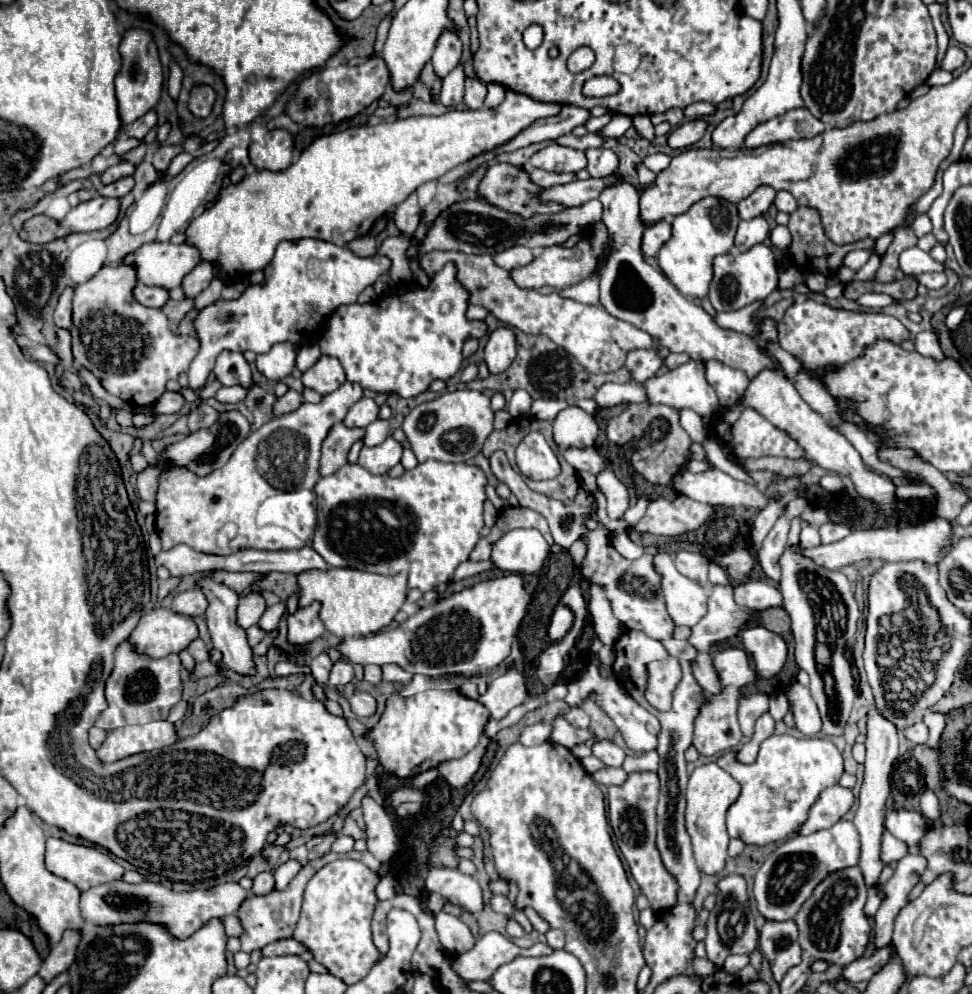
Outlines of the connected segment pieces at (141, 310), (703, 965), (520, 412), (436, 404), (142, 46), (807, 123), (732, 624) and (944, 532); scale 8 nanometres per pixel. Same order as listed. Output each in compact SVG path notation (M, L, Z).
M127 262L103 266L91 280L75 286L71 350L75 364L91 370L109 394L133 406L153 406L165 392L167 380L187 372L199 340L173 334L161 310L145 308L133 298L133 286L135 268Z
M693 958L693 970L695 970L695 974L697 976L711 976L717 968L715 968L715 964L711 964L711 960L707 960L707 958Z
M515 390L513 398L507 404L507 412L513 418L523 418L529 416L529 408L531 408L531 396L525 390Z
M455 390L415 406L405 416L403 432L419 462L429 458L441 462L469 462L493 432L493 410L485 394L477 390Z
M129 28L123 34L121 46L121 70L115 76L115 92L117 92L117 102L119 102L119 116L121 116L121 126L129 126L131 122L139 120L139 116L147 114L149 110L155 108L161 96L163 88L163 66L159 60L157 44L153 42L153 34L145 28Z
M795 108L765 124L759 124L753 132L747 134L745 146L757 148L757 146L785 142L785 140L813 138L813 136L821 134L825 128L827 126L821 120L817 120L807 108Z
M713 586L709 596L709 610L699 624L691 628L687 642L695 646L697 652L707 652L713 642L725 640L741 632L743 624L749 620L751 612L741 610L733 602L733 586Z
M931 518L923 526L907 526L897 530L895 526L887 528L877 528L877 530L853 530L851 536L827 544L827 546L817 546L805 550L805 556L811 558L815 564L827 568L827 570L839 570L849 564L857 564L861 560L873 560L881 558L885 562L901 562L901 560L923 560L929 564L939 564L939 560L947 554L951 538L951 526L947 520L941 518Z

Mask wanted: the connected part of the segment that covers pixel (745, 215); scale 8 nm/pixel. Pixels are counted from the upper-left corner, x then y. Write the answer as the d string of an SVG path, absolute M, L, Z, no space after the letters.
M759 186L751 196L743 198L741 202L737 202L741 220L751 220L751 218L755 218L755 216L765 214L767 208L773 204L775 194L777 194L777 192L775 192L771 186Z

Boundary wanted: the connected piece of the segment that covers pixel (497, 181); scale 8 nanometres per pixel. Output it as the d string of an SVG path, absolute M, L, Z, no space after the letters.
M511 164L489 166L485 178L481 180L479 192L487 202L495 204L497 208L519 214L523 218L529 218L541 212L563 210L563 206L555 202L541 204L539 200L535 200L535 194L541 192L541 188L529 180L523 168L517 168Z

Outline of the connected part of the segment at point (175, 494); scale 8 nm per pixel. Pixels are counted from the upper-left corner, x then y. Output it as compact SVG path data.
M345 382L341 384L335 392L323 396L323 400L319 404L309 404L303 402L295 412L271 418L267 424L263 424L259 430L251 432L241 444L239 448L231 454L229 462L207 474L207 476L195 476L189 468L179 468L177 464L165 466L161 468L159 474L159 490L157 490L157 512L155 512L155 528L157 534L163 542L163 550L169 550L177 544L187 544L197 552L203 554L221 554L227 556L235 550L223 550L217 546L217 532L227 524L233 522L239 526L239 532L247 536L247 544L243 548L257 548L257 550L291 550L299 549L311 544L309 540L301 540L297 538L293 532L279 528L275 524L267 524L267 526L259 526L257 524L257 510L259 504L267 498L273 496L275 492L293 492L295 488L315 488L317 480L319 480L319 456L321 456L321 444L327 436L327 432L331 430L333 424L343 422L347 410L351 408L351 404L355 404L359 398L363 396L363 388L359 384L351 384Z

